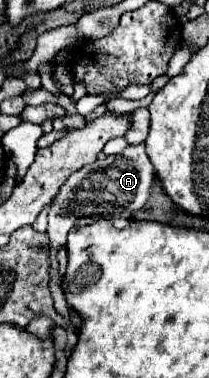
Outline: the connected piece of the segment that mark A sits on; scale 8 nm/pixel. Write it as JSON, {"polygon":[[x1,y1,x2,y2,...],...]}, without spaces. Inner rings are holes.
{"polygon":[[128,145,122,155,116,157,104,157,96,159,90,165,84,165,76,173,72,173,66,183,58,189,54,201,52,201,52,211,48,211,48,237,50,237,50,275,49,287,54,303,54,308,67,321,65,330,67,332,67,348,72,349,76,345,78,337,75,325,71,322,66,299,61,287,59,277,59,264,57,261,58,250,66,245,66,235,70,229,78,225,80,217,112,217,112,215,126,215,132,211,138,211,144,207,144,203,150,197,150,187,154,183,154,167,148,161,148,155,144,151,144,145]]}

